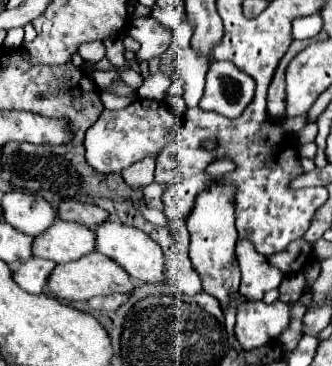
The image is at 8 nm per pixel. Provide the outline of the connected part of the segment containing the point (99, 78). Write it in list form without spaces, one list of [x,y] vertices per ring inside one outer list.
[[[93,70],[91,72],[91,78],[103,90],[105,86],[113,84],[113,80],[117,80],[117,72],[99,72],[99,70]]]

